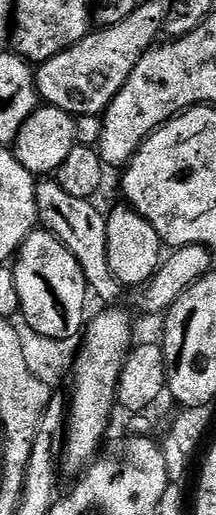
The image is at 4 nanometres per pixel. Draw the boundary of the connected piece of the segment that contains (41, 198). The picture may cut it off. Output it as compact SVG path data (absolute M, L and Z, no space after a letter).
M54 178L41 179L36 185L36 214L43 231L50 233L54 238L58 238L58 242L62 242L66 246L66 250L70 250L70 254L74 254L78 266L82 266L82 274L88 283L89 293L95 299L97 296L102 302L101 305L112 306L119 301L116 299L120 296L122 285L117 280L116 275L110 270L110 262L106 254L106 226L108 225L108 217L103 211L100 213L94 205L95 203L92 200L74 198L74 194L66 194L66 190L62 190L62 186L58 186L58 182Z

